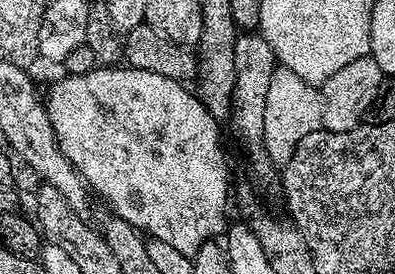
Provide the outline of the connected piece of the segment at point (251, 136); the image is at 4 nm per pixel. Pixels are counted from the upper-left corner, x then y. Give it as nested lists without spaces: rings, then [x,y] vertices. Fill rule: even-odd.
[[[241,32],[237,35],[237,43],[233,49],[235,60],[235,88],[233,89],[233,109],[231,123],[233,130],[241,137],[243,145],[249,149],[249,158],[253,161],[253,174],[261,182],[274,181],[275,163],[269,159],[265,151],[263,136],[263,116],[267,109],[267,88],[271,88],[271,76],[279,65],[273,54],[271,44],[259,32]]]

